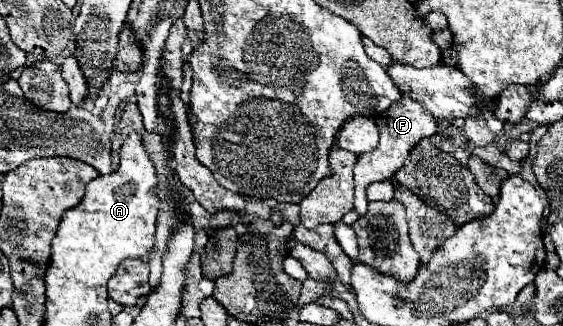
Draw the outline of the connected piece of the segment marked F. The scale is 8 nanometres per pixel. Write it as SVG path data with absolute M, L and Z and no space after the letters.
M402 98L400 102L392 104L382 114L382 118L376 118L376 124L380 128L380 144L378 144L378 148L372 150L372 152L360 154L358 162L354 166L354 184L356 184L354 210L358 212L358 216L366 214L366 188L368 188L368 184L392 178L396 174L396 170L404 164L410 148L416 142L420 142L422 138L436 134L436 130L438 130L436 128L436 120L430 114L426 114L426 110L418 102L414 102L410 98Z

